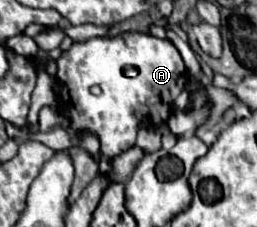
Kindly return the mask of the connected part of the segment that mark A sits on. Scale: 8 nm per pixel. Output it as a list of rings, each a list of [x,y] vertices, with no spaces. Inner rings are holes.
[[[122,33],[118,37],[94,37],[88,41],[72,43],[68,51],[62,53],[58,63],[58,79],[62,83],[62,103],[70,115],[72,129],[82,129],[88,133],[96,133],[100,137],[100,173],[106,173],[110,167],[110,157],[130,149],[136,143],[136,131],[142,121],[152,121],[154,125],[160,125],[168,119],[172,113],[172,101],[180,95],[180,91],[186,87],[188,71],[184,67],[184,61],[178,53],[178,49],[168,39],[156,39],[146,33]],[[126,69],[136,69],[136,77],[128,77]],[[92,85],[100,85],[100,95],[94,95],[90,91]]]

